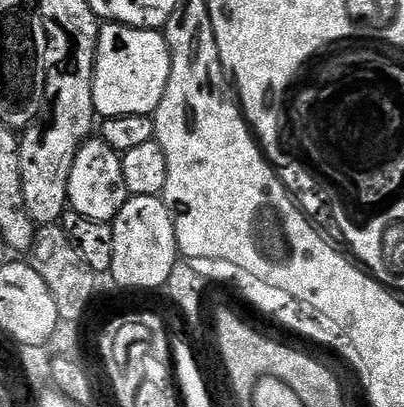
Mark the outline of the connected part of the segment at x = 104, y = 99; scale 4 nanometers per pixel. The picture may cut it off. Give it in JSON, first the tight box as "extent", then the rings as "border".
{"extent":[93,22,171,119],"border":[[[104,22],[99,28],[99,44],[95,50],[95,76],[93,77],[93,105],[96,116],[108,119],[109,117],[125,117],[126,115],[154,116],[161,105],[161,97],[165,97],[165,89],[169,85],[169,73],[171,72],[171,51],[167,47],[167,37],[162,30],[148,29],[146,27],[126,27],[124,23]]]}

